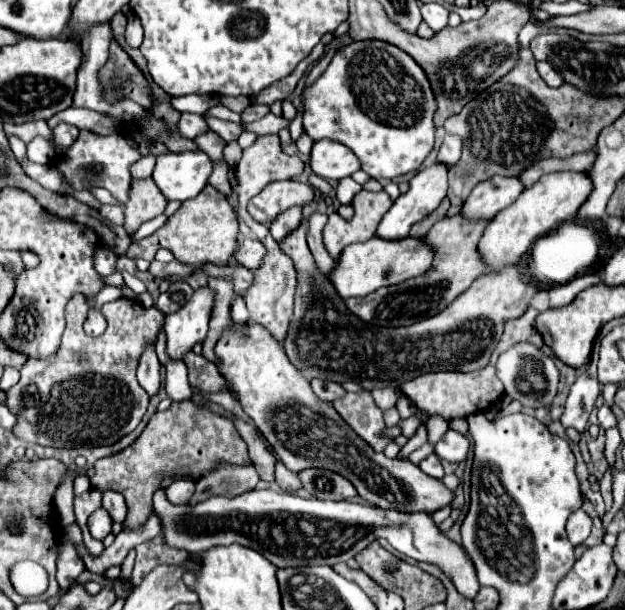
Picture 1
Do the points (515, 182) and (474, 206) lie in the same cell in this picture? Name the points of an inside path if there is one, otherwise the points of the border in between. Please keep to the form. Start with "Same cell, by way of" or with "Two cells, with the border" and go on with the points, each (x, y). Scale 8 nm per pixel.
Same cell, by way of (495, 194)

